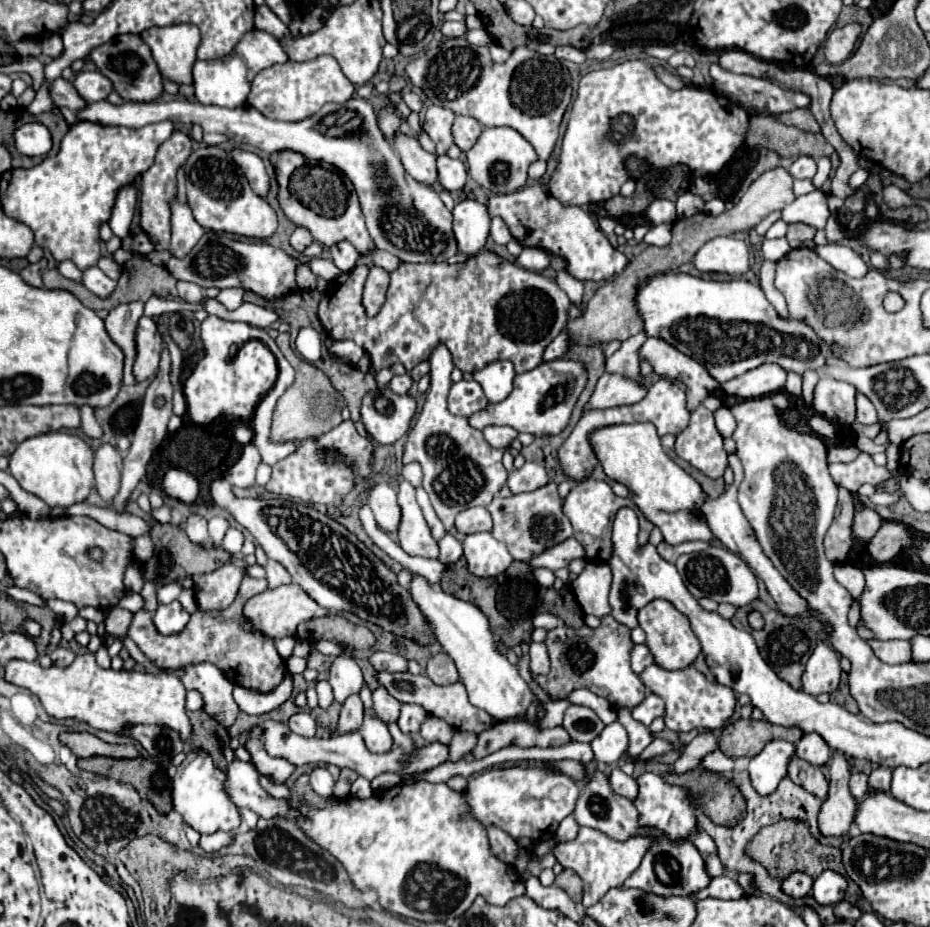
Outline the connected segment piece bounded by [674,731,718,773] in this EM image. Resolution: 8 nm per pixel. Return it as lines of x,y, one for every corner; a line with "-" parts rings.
706,731
706,733
698,733
684,749
682,749
682,755
680,759
674,763
674,771
676,773
684,773
684,771
690,771
690,769
696,769
702,759
716,751
718,749
718,739
712,731

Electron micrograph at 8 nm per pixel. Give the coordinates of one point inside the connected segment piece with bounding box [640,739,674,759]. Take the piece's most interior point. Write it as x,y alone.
658,746

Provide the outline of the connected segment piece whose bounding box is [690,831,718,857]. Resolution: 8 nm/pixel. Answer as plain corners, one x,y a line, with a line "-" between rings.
706,831
700,833
698,837
690,837
690,841
698,847
698,851
700,851
704,857
708,857
708,855
718,855
716,843
714,843
714,839
712,839

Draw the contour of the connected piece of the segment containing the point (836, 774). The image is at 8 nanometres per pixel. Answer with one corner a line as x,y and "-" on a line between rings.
832,751
830,763
830,791
828,799
820,809
820,831
822,835
846,835
854,823
856,805
852,805
852,795
848,791
848,779
852,775
852,765
848,757
840,751

